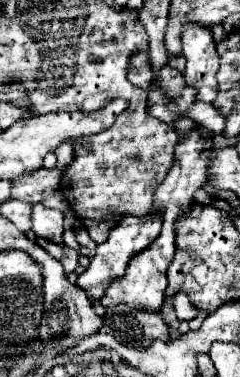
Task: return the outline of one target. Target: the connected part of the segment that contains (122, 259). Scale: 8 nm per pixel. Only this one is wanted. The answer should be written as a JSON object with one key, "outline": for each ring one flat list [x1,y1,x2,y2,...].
{"outline":[[125,215,125,217,121,217,117,221,117,225,111,229,109,239,105,243,97,245,97,253,91,259,89,267,77,277,77,287,87,291,91,301,101,301,103,293,107,291,107,285,111,285,111,281,123,277,131,257,141,253,143,249,147,249,147,245,151,245,157,239,159,231,161,231,161,219,157,215,155,217,151,217,151,215,145,215,145,217]]}

